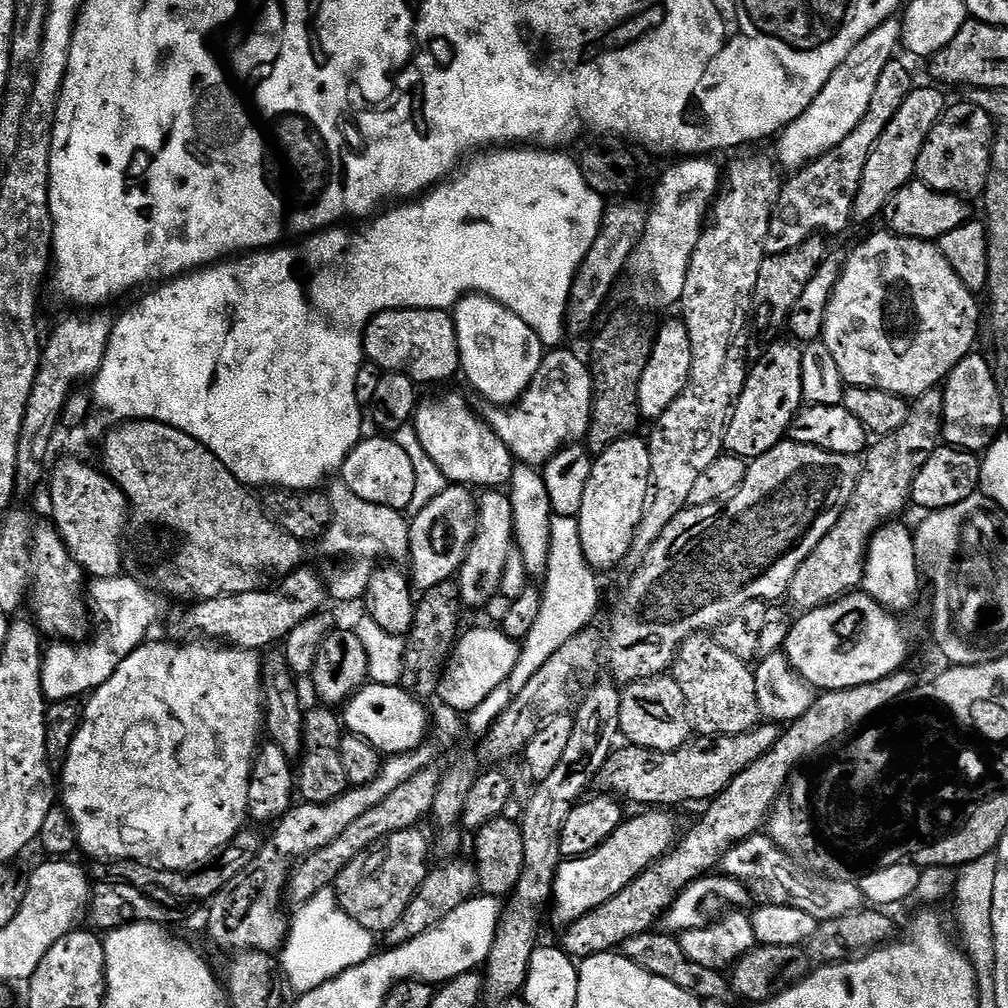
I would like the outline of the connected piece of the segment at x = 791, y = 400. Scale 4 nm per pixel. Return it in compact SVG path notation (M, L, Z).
M788 340L770 345L764 357L751 365L742 394L728 417L724 447L731 455L743 456L745 461L766 454L766 450L785 439L790 422L802 406L802 348L799 343Z

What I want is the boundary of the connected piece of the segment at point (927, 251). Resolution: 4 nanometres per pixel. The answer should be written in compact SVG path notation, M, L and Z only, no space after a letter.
M879 230L868 236L843 261L840 277L824 311L822 343L834 354L845 385L877 388L896 396L915 398L937 387L953 366L973 351L982 320L977 297L946 262L931 240L915 240Z

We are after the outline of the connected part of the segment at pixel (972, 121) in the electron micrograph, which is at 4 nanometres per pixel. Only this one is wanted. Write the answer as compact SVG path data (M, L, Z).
M967 102L949 103L924 139L916 159L915 179L939 192L952 192L965 198L983 197L988 171L992 168L992 128L994 121L990 114L986 114L986 110Z

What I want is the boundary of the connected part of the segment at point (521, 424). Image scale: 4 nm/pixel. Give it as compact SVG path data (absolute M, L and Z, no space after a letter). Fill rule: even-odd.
M564 350L544 352L542 366L538 366L538 374L532 379L531 391L523 392L515 404L483 409L484 420L512 452L513 461L543 466L558 449L583 441L588 435L594 399L592 369L574 353L560 351Z

